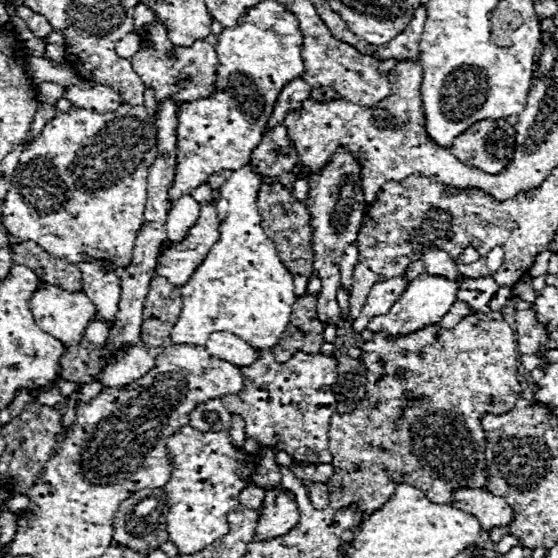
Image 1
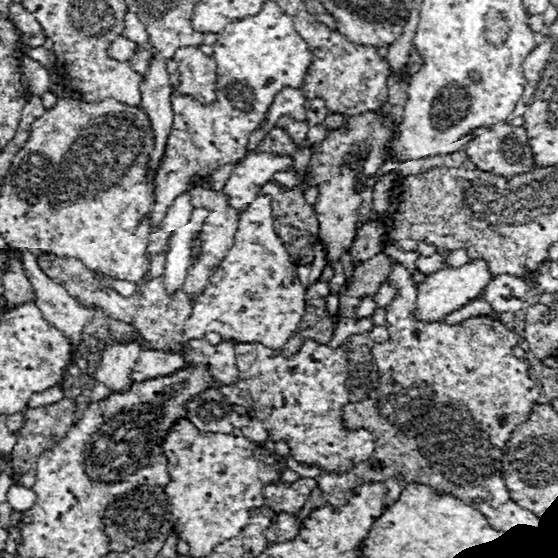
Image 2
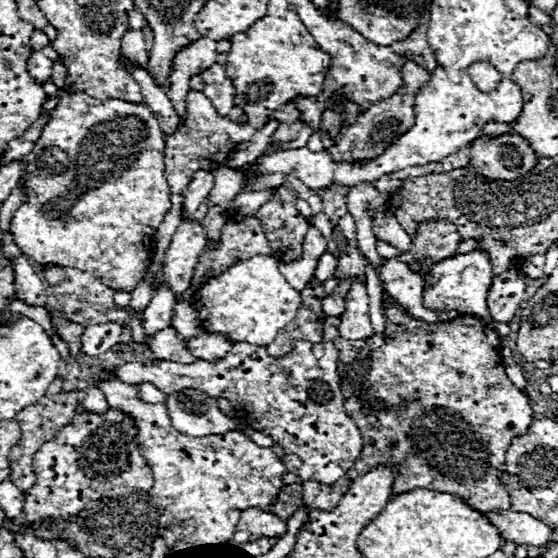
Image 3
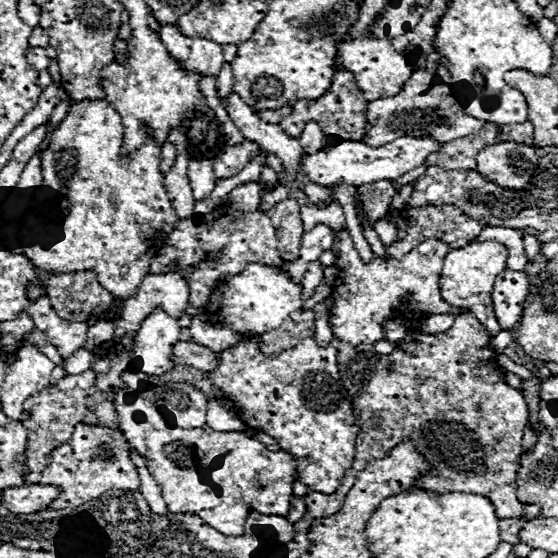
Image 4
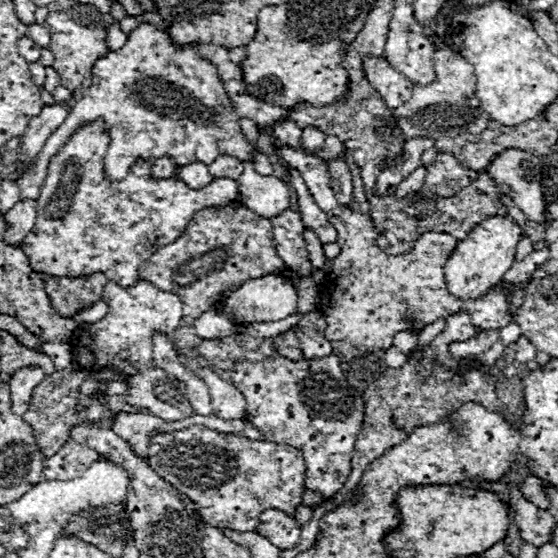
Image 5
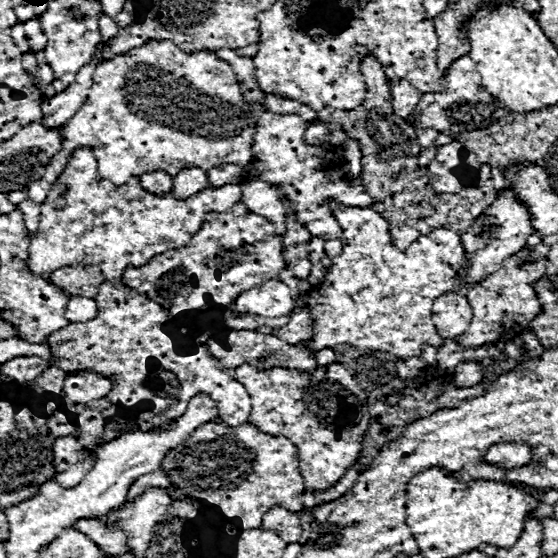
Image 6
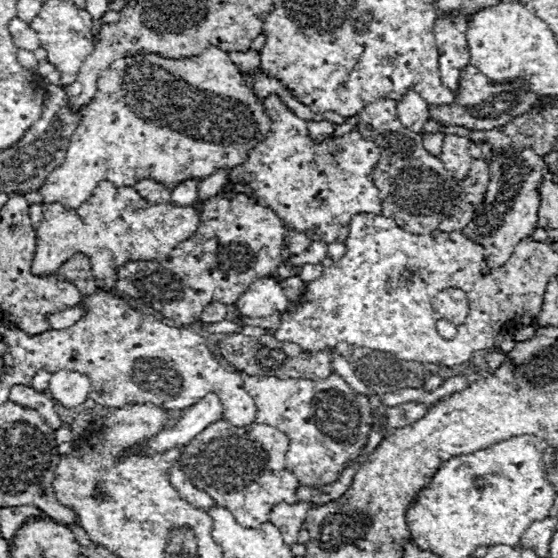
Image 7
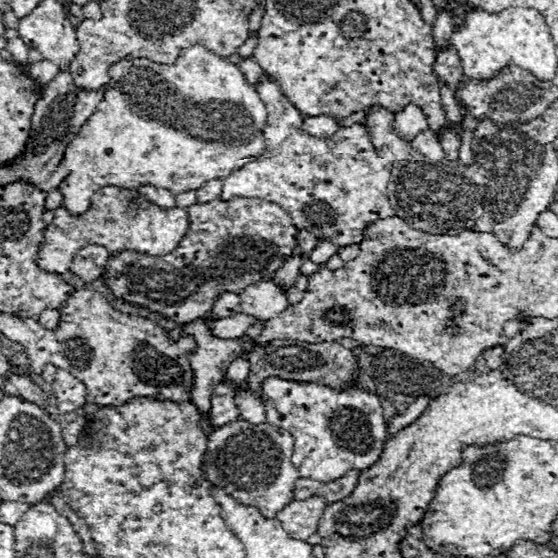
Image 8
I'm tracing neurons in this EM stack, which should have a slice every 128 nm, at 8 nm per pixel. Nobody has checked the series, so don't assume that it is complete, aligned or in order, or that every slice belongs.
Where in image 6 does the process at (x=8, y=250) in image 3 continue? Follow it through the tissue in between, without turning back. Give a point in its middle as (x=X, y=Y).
(x=33, y=213)

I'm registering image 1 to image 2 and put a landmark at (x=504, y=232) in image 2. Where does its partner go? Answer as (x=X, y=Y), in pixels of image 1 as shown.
(x=495, y=234)

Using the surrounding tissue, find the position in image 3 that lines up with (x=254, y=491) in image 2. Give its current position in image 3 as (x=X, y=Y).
(x=245, y=493)

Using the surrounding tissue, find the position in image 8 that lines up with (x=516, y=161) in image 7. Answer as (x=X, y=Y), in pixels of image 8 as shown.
(x=524, y=160)

